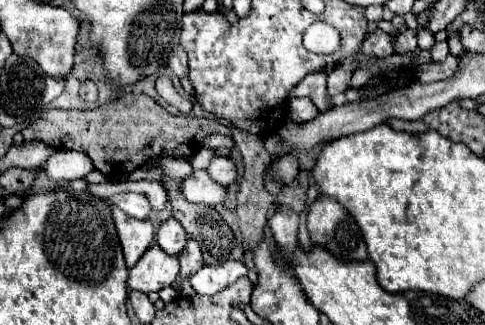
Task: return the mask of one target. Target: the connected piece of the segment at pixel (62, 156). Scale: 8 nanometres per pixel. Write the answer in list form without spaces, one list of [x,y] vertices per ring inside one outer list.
[[[56,150],[42,166],[42,172],[48,180],[56,182],[58,186],[66,186],[72,180],[84,178],[94,170],[92,160],[86,154],[70,152],[70,150]]]

